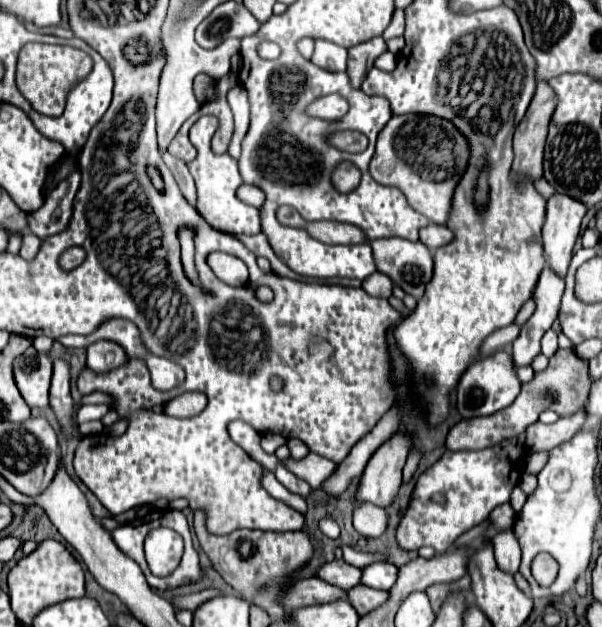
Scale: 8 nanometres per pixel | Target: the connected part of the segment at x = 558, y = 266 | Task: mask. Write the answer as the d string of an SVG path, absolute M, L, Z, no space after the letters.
M553 194L547 202L543 224L543 250L547 258L547 268L551 268L559 278L565 278L567 274L573 244L579 236L579 226L585 212L585 204L565 194Z

